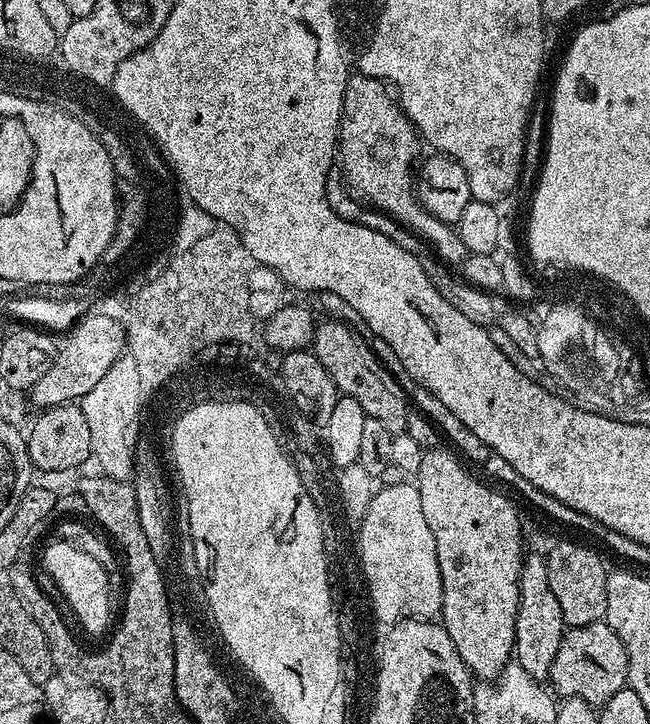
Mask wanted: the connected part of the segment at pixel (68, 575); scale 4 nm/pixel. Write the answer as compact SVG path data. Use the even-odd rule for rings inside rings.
M59 538L53 539L53 544L44 548L43 571L54 578L58 590L62 590L64 600L68 604L69 613L89 632L92 636L100 636L104 631L109 631L113 623L112 596L114 590L108 584L106 570L95 558L90 558L86 550L78 550L78 546L70 546L70 542Z

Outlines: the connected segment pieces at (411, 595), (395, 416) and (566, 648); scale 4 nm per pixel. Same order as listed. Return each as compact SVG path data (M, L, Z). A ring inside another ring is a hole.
M388 482L383 485L384 494L372 504L368 521L363 530L364 562L367 565L368 576L364 583L367 598L371 601L371 615L380 619L384 626L400 623L401 620L432 620L441 615L444 607L442 594L442 574L438 566L438 554L434 534L426 522L426 514L422 514L422 498L420 489L415 483Z
M339 322L327 323L321 323L315 329L314 351L322 366L326 366L330 378L334 378L337 389L354 398L358 406L362 406L365 417L382 422L382 426L393 430L407 429L410 400L408 396L404 397L400 380L387 371L367 343L356 341L357 333L351 327Z
M606 622L568 628L558 646L558 654L554 654L548 680L557 693L561 692L561 697L573 696L582 698L593 706L602 706L627 685L626 646L622 646L618 634L614 634L614 630Z

